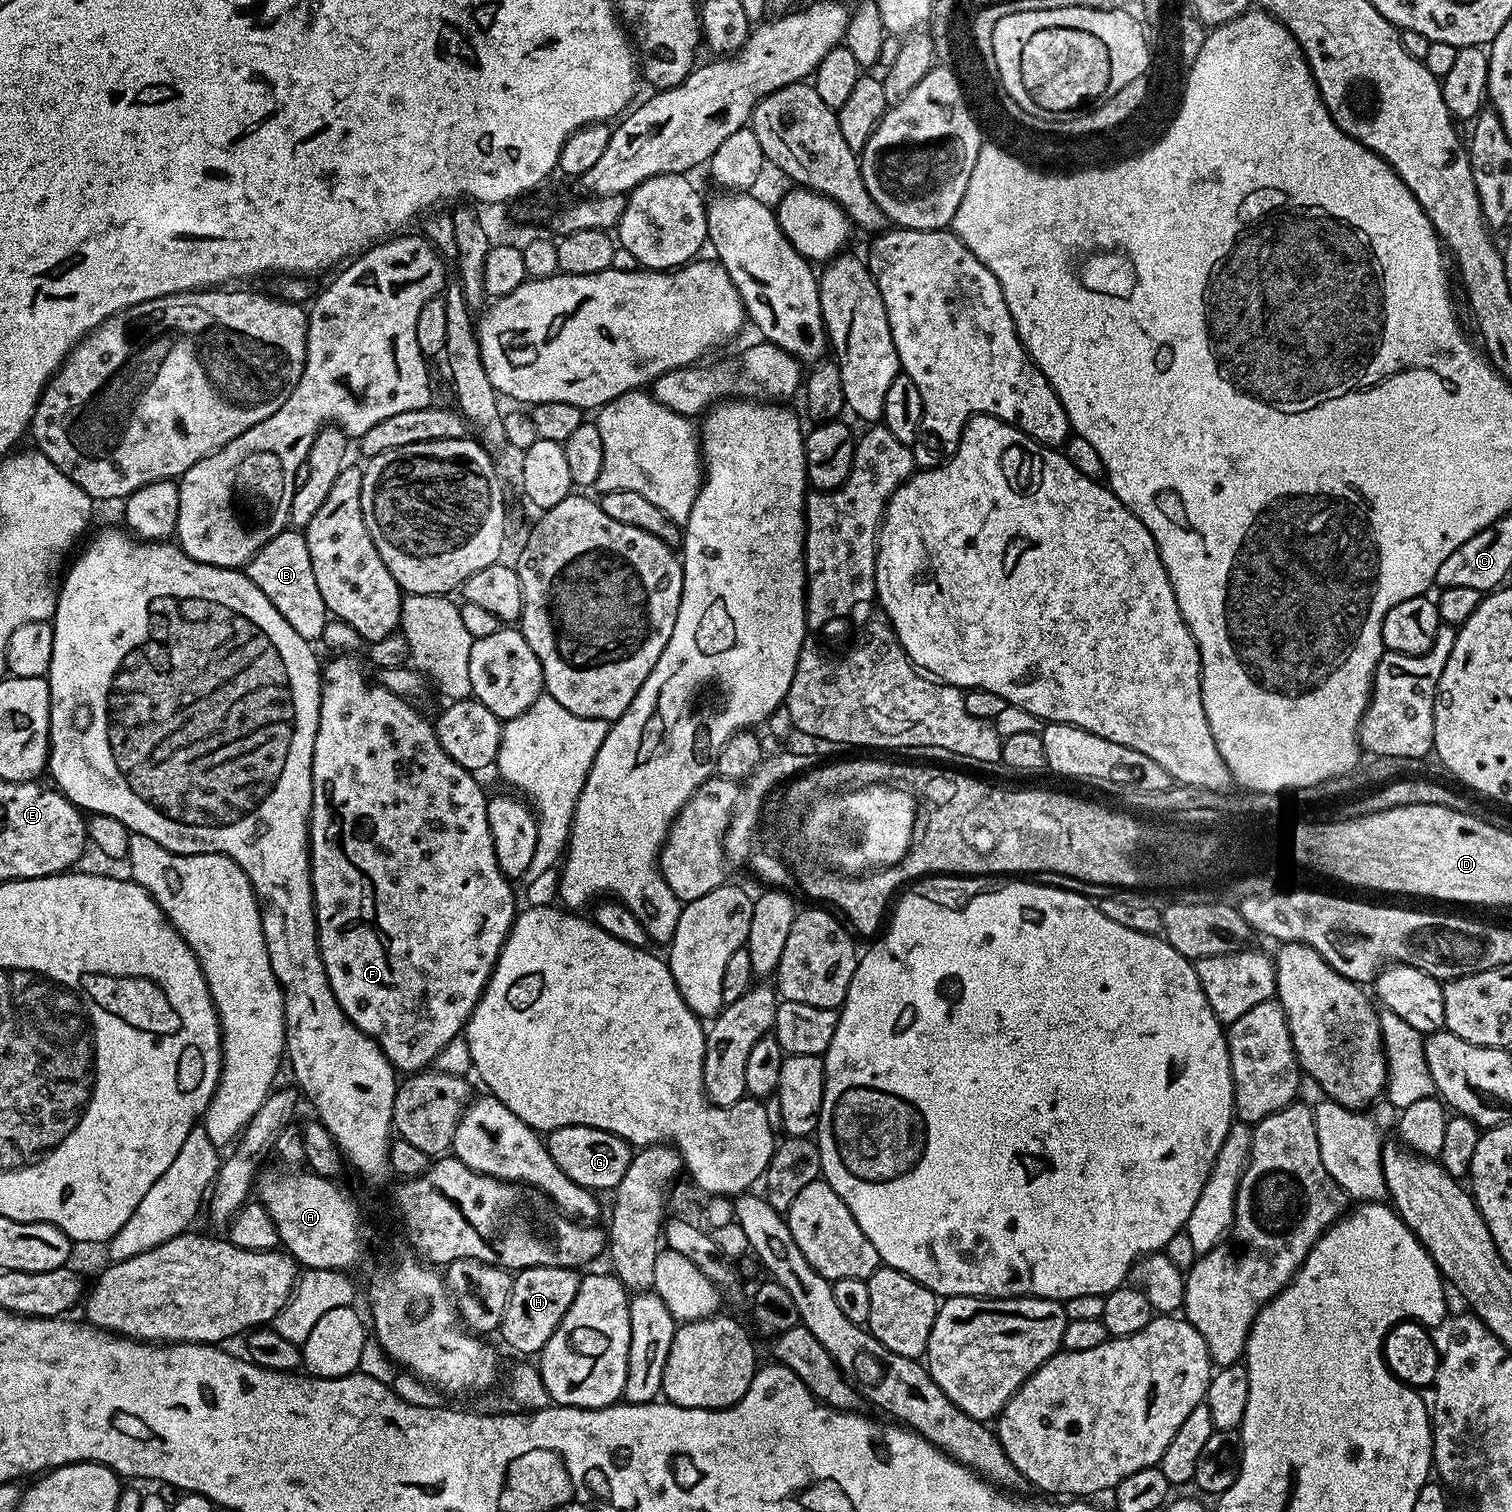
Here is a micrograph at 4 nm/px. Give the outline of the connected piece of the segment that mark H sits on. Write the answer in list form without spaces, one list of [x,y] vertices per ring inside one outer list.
[[[521,1268],[515,1273],[510,1290],[510,1302],[506,1302],[504,1317],[500,1319],[498,1336],[501,1336],[516,1352],[538,1354],[550,1342],[550,1334],[558,1330],[558,1322],[566,1318],[566,1310],[578,1294],[581,1277],[570,1268]]]

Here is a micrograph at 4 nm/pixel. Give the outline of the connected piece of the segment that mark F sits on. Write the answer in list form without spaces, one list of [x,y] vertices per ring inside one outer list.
[[[336,654],[331,658],[333,660],[329,664],[325,663],[322,668],[320,721],[318,722],[318,734],[314,738],[314,758],[312,759],[312,809],[308,819],[308,854],[312,857],[312,897],[316,903],[316,941],[320,944],[320,957],[324,963],[326,978],[334,990],[334,998],[338,998],[338,1006],[342,1006],[342,1010],[348,1015],[350,1022],[354,1022],[354,1026],[358,1026],[358,1030],[362,1030],[370,1039],[376,1041],[376,1045],[384,1051],[386,1058],[392,1063],[392,1067],[396,1069],[397,1073],[415,1074],[427,1069],[435,1061],[436,1056],[448,1046],[448,1043],[463,1033],[465,1024],[472,1017],[474,1006],[479,1002],[484,988],[488,985],[490,974],[498,962],[498,954],[506,942],[512,923],[516,920],[518,905],[516,905],[516,896],[512,893],[514,884],[513,881],[502,874],[502,870],[498,866],[498,858],[494,854],[494,840],[490,834],[490,822],[488,821],[489,797],[487,795],[484,796],[479,782],[476,781],[477,777],[469,772],[467,768],[458,766],[458,762],[454,762],[450,758],[450,754],[446,754],[446,750],[442,750],[442,746],[436,737],[433,721],[431,719],[427,720],[412,705],[415,703],[409,702],[405,697],[397,696],[380,683],[372,680],[371,682],[368,681],[368,676],[364,673],[363,666],[355,660],[357,658],[355,655]]]

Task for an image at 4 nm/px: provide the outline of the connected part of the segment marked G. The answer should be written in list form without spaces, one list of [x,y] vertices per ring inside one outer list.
[[[581,1124],[547,1133],[546,1143],[550,1158],[558,1162],[558,1170],[562,1170],[566,1178],[578,1182],[578,1186],[589,1190],[616,1189],[618,1182],[622,1182],[622,1174],[626,1174],[626,1170],[632,1164],[634,1155],[633,1145],[618,1138],[613,1132]]]

